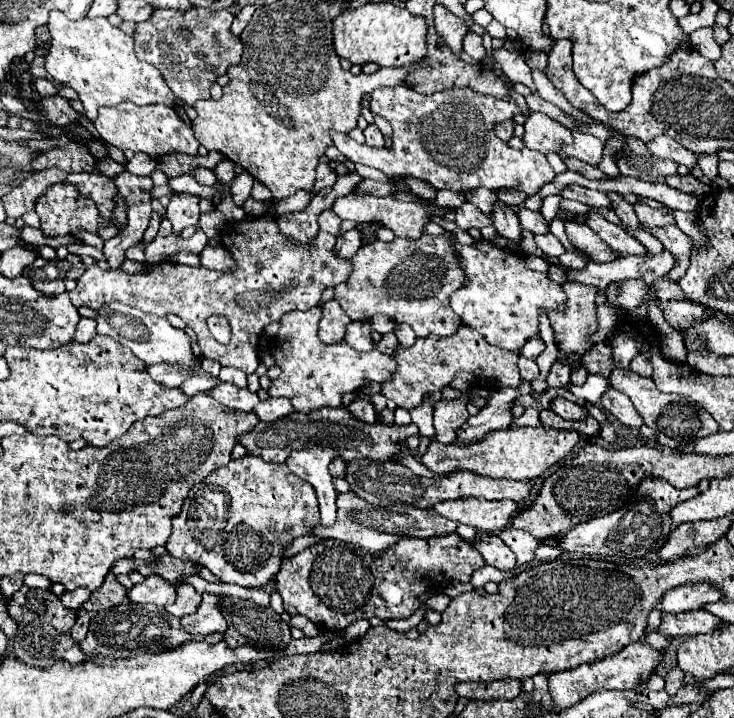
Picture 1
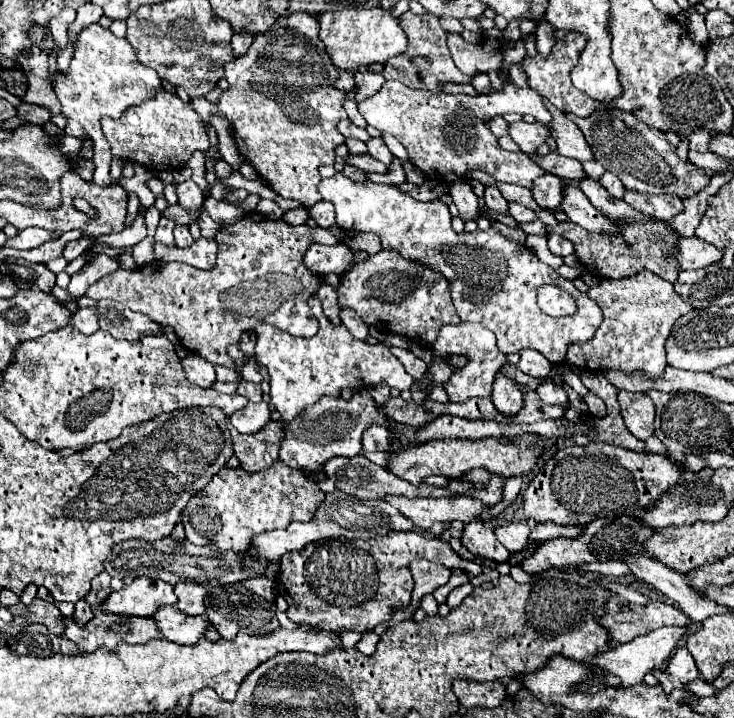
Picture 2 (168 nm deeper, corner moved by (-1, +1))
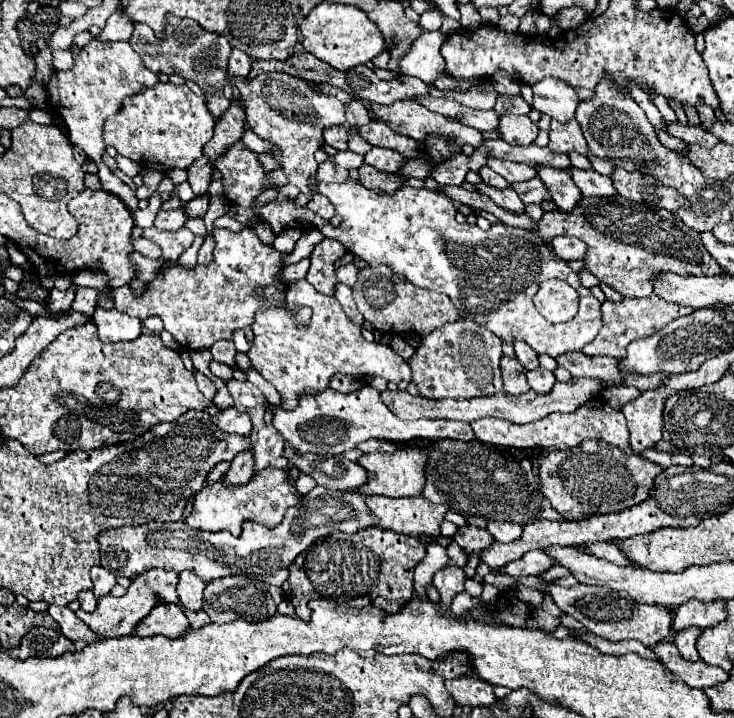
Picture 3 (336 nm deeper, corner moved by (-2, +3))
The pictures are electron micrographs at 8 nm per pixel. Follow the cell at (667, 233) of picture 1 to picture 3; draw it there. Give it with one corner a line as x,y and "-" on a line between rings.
572,168
570,172
572,172
572,180
582,190
584,196
598,196
598,198
616,196
616,190
614,190
614,184
610,178
606,178
598,172
586,172
586,170
578,170
578,168

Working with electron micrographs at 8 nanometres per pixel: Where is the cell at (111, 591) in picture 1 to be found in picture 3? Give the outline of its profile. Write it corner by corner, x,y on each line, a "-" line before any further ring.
96,566
92,570
92,582
94,582
94,590
92,592
94,592
96,600
100,600
102,596
108,596
110,594
112,586
116,584
116,576
112,572
108,572
106,568

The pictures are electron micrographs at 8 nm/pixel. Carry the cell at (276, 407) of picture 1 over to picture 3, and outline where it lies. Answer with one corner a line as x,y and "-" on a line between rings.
234,406
222,410
222,412
214,418
214,424
216,424
220,430
226,430
228,434
248,436
250,430
252,430
252,420
250,420
250,416
248,416
246,412
236,410

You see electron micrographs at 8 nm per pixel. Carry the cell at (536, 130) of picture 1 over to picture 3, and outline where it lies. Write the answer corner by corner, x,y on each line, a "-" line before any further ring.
506,114
500,118
498,132
500,132
502,140
506,140
514,146
530,146
538,136
538,126
528,116

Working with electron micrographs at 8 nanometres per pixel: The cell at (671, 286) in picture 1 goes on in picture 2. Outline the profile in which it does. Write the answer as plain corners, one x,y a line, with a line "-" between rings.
641,272
627,280
603,280
587,294
603,310
603,322
589,342
569,346
567,364
581,370
617,368
623,372
645,372
649,378
659,378
667,366
665,340
671,326
679,316
691,310
691,306
677,296
673,284
651,272

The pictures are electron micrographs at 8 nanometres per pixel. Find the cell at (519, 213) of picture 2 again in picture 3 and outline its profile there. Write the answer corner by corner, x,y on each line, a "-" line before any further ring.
484,182
478,184
478,190
482,194
488,194
500,208
510,210
514,214
524,214
524,202
518,198
518,194
514,194
514,190
508,186
506,190
494,190
490,186
486,186

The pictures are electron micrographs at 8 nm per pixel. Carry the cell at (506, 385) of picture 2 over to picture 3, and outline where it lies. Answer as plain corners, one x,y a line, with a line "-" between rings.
504,356
502,358
502,378
504,378
504,392
508,394
524,394
528,390
526,374
522,370
522,364
516,358

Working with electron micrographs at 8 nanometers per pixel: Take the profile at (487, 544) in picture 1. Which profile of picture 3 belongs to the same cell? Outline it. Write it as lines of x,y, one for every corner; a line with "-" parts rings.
462,526
458,528
458,532
454,534
454,542
468,554
468,564
464,568
464,574
468,579
474,576
476,564
478,564
478,556
482,550
490,548
494,544
494,536
478,526

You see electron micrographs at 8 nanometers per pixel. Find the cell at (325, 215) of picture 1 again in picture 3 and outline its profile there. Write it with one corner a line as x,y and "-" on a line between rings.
314,194
314,198
308,202
308,206
306,206
308,210
312,210
314,214
318,214
318,216
322,216
324,220
330,220
332,216
334,216
334,206
330,204
330,200
326,198
326,196
322,196
322,194

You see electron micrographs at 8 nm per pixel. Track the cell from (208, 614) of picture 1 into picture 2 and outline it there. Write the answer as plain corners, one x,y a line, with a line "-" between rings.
175,606
159,608
153,614
153,620
157,622
161,638
177,644
195,644
205,634
205,628
211,626
205,614
203,616
183,614

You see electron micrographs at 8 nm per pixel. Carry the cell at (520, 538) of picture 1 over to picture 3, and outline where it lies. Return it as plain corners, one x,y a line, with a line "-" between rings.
488,522
486,530
496,538
496,542
508,544
514,542
522,536
522,526
520,524
512,524
512,522

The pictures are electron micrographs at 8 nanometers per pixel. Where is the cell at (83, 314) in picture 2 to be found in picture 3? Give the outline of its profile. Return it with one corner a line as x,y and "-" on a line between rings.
80,286
80,288
78,288
78,294
76,294
76,298
74,298
72,308
74,308
76,312
88,316
90,322
92,322
94,310
96,310
96,298
98,298
98,290
96,290
96,288
84,288
84,286

